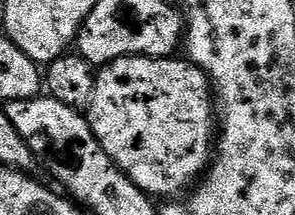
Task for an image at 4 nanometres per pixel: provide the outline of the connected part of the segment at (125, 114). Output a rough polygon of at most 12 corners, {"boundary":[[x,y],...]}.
{"boundary":[[169,56],[100,67],[103,152],[150,196],[209,152],[209,98]]}

